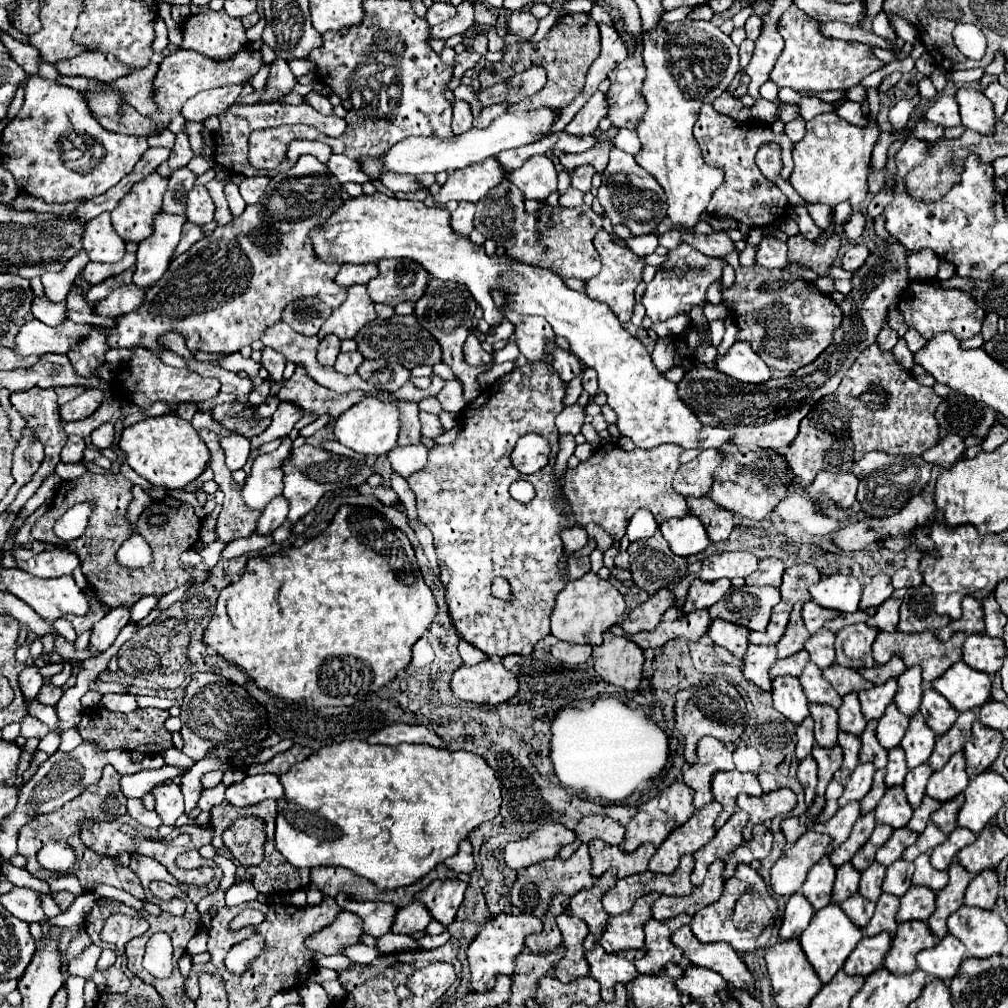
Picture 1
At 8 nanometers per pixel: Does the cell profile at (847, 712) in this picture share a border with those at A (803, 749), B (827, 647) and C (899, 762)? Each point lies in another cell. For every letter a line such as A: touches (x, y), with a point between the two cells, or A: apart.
A: apart
B: apart
C: apart

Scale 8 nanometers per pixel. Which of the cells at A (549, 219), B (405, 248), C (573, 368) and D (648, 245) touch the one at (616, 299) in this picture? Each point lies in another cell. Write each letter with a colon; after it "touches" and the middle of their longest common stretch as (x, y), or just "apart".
A: touches (598, 255)
B: touches (609, 308)
C: apart
D: touches (633, 252)

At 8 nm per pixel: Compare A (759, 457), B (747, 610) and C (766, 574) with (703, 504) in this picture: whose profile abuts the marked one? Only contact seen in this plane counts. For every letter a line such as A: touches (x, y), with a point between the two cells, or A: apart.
A: touches (721, 506)
B: apart
C: apart

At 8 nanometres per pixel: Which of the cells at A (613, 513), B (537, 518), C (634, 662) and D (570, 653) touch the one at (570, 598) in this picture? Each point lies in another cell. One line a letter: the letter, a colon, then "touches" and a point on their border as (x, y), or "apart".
A: apart
B: touches (558, 592)
C: touches (602, 639)
D: touches (576, 642)

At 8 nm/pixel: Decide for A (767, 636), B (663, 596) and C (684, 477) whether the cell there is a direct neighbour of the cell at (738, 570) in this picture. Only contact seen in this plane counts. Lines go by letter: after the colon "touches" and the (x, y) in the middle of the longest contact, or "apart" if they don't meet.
A: apart
B: apart
C: apart

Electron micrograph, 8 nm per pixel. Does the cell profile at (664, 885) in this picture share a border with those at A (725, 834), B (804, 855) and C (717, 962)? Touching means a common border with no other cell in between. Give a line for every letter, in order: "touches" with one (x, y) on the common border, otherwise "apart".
A: touches (691, 871)
B: apart
C: apart

